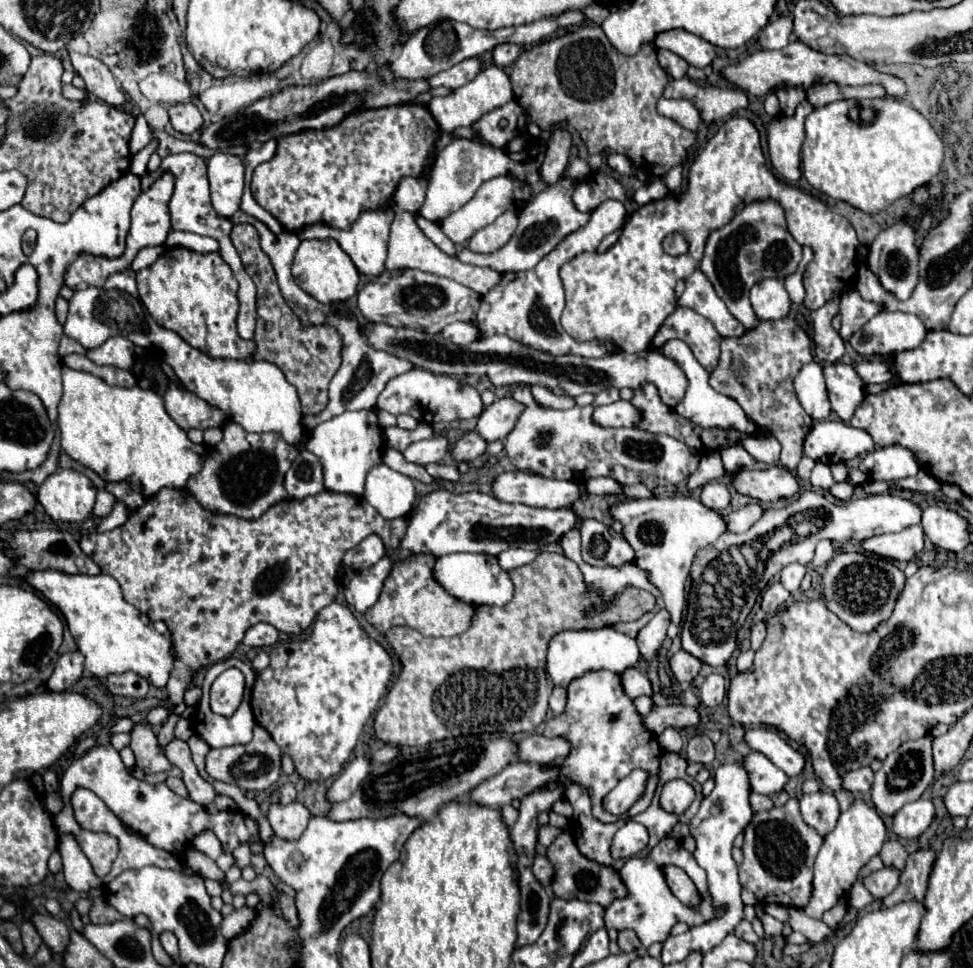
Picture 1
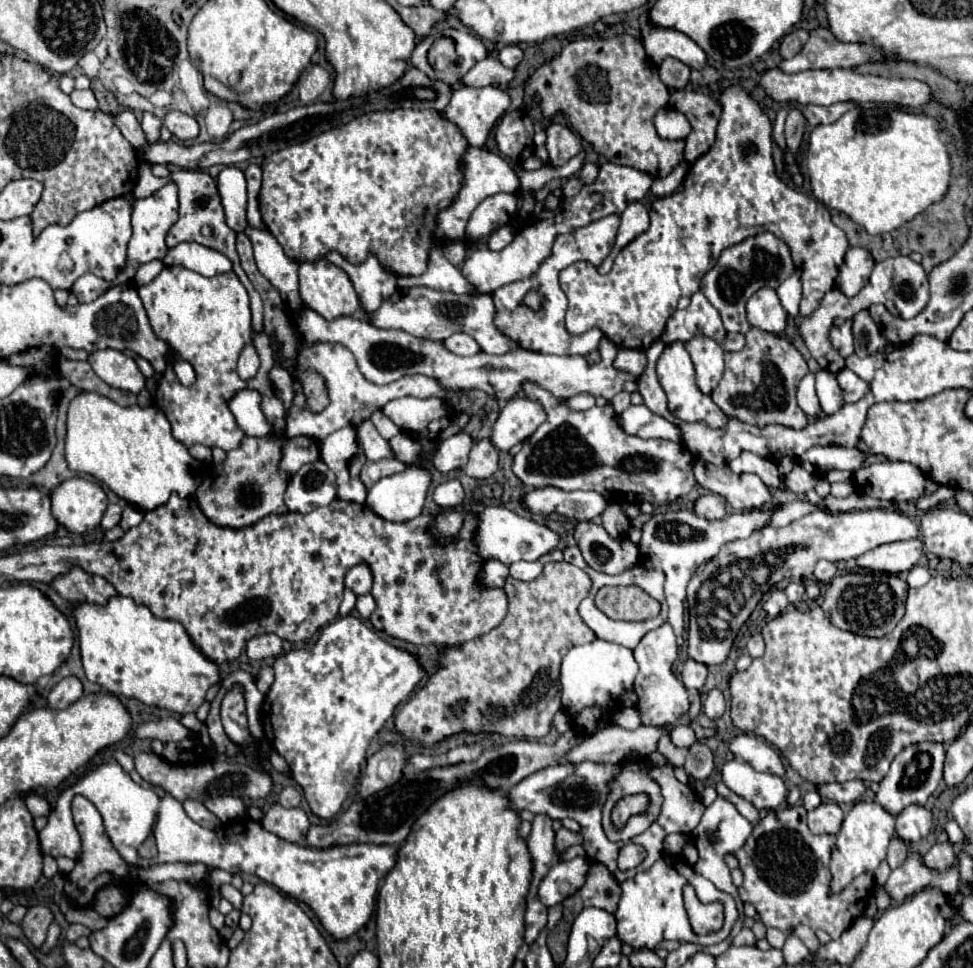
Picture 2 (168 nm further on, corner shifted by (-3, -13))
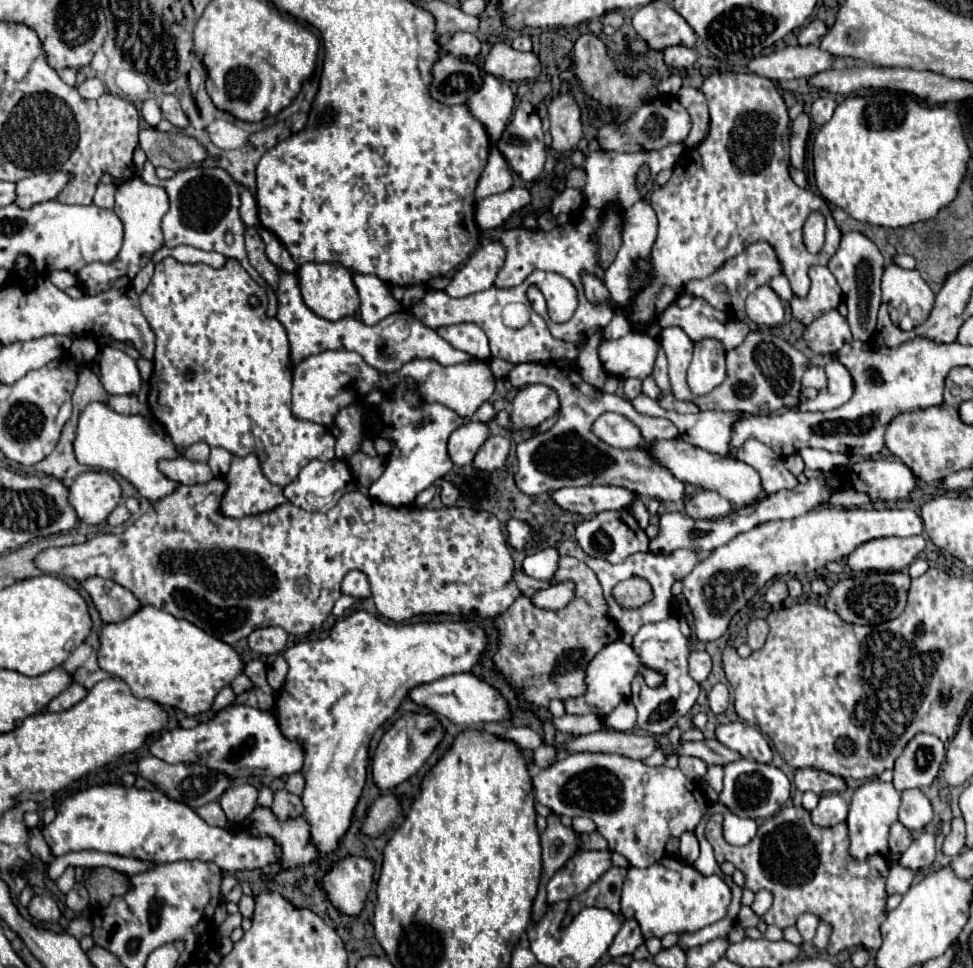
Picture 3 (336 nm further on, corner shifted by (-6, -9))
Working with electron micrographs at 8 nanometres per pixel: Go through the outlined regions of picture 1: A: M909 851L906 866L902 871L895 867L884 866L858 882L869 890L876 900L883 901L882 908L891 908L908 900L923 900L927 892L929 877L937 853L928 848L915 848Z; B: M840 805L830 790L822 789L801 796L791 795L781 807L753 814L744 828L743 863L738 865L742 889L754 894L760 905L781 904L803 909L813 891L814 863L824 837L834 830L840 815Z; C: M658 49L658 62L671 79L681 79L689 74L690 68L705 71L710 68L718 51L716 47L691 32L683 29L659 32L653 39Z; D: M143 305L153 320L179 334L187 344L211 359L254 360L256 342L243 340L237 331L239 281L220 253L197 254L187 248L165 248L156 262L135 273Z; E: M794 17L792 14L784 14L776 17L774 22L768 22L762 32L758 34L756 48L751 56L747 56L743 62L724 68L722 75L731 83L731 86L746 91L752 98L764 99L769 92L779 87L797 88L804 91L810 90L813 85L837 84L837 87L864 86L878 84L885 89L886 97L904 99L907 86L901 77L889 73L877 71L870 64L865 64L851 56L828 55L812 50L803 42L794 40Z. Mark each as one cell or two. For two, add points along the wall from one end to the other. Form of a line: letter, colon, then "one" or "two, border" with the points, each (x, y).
A: two, border (902, 871), (898, 883), (883, 900)
B: two, border (799, 796), (799, 811), (802, 818), (824, 836)
C: two, border (658, 49), (664, 48), (677, 53), (690, 67)
D: one
E: two, border (791, 38), (783, 47), (763, 49)

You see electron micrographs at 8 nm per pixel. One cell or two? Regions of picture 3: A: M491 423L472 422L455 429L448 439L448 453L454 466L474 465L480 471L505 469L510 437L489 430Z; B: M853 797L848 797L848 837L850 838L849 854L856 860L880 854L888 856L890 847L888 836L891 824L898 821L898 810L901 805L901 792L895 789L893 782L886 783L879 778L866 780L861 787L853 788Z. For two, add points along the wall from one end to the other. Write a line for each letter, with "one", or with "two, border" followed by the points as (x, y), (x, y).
A: two, border (493, 431), (478, 447), (471, 461), (472, 463)
B: one

